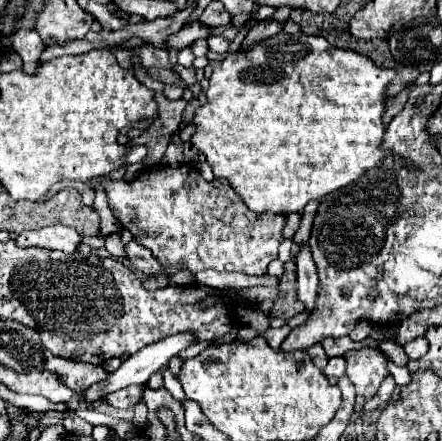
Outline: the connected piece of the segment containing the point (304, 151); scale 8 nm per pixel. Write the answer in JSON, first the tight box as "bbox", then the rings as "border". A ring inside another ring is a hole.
{"bbox":[192,32,394,214],"border":[[[278,32],[252,48],[228,54],[218,66],[212,64],[206,104],[192,118],[196,126],[192,144],[208,158],[214,176],[226,178],[250,210],[258,214],[304,210],[310,200],[348,186],[388,156],[380,150],[386,130],[382,112],[386,84],[394,74],[394,70],[376,68],[370,58],[358,52],[330,46],[322,36]]]}

